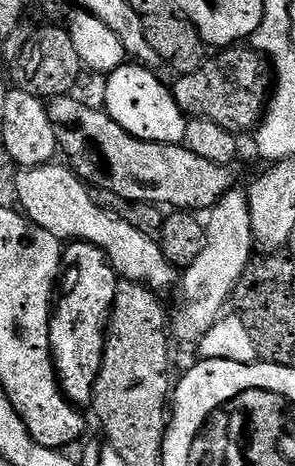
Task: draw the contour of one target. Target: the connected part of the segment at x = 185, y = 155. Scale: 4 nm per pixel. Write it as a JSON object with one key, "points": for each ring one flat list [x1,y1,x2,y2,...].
{"points":[[76,95,55,96,48,101,47,107,51,126,55,130,60,151,65,152,64,159,68,167,76,172,79,179,93,188,102,188,111,194,119,194,119,198,138,200,144,204,156,204,169,210,211,210,223,199,228,192,234,191,237,176,227,164,207,162,207,158,199,158,199,154,191,154,191,150,181,144,160,144,147,142,127,134,119,122,109,117,108,112,100,107,92,108,81,100,76,100]]}

